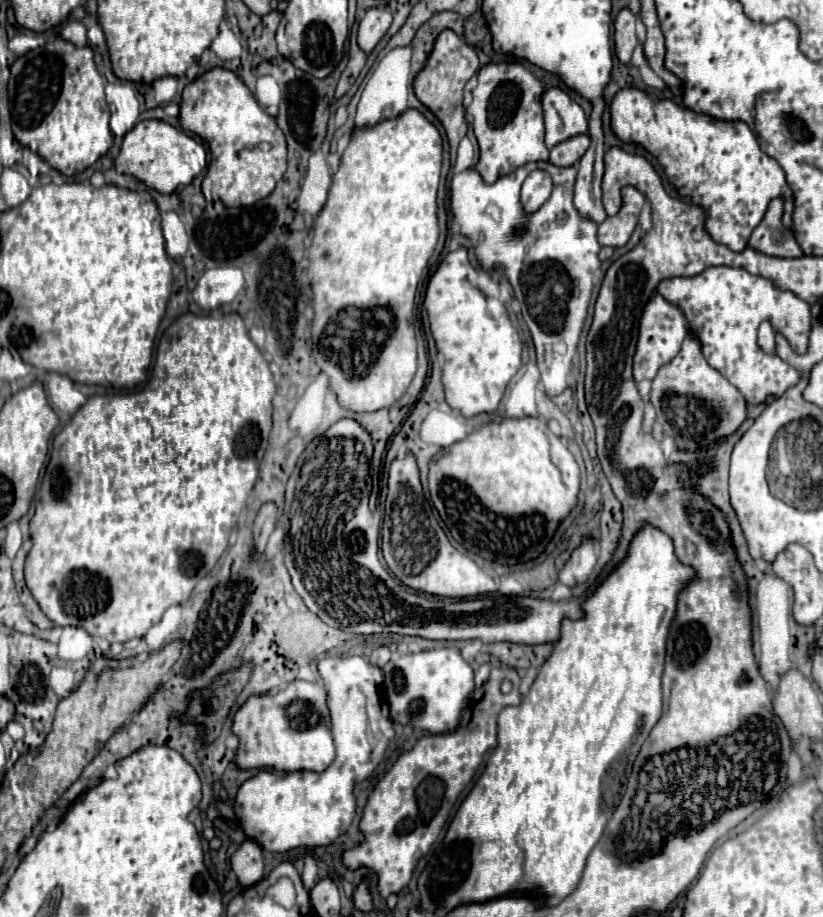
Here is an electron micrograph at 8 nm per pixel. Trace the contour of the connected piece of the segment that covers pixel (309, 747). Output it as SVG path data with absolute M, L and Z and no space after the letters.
M296 680L274 696L250 696L236 712L232 732L240 740L234 758L238 770L272 768L280 772L324 772L334 760L334 742L330 730L330 714L326 708L326 690L318 682Z

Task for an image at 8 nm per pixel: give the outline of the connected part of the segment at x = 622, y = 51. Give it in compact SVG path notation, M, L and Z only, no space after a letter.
M622 8L614 20L614 42L620 62L628 60L632 50L638 46L636 36L636 14L630 8Z

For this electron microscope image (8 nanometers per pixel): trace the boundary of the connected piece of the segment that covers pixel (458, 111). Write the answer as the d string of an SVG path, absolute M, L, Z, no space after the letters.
M444 30L434 44L434 50L428 58L426 68L416 76L414 80L414 92L418 96L418 100L428 106L438 120L444 124L448 140L450 140L450 154L452 158L456 156L456 148L462 136L466 136L468 132L468 122L464 118L464 86L466 82L480 70L480 60L474 52L472 46L468 46L458 34L454 34L452 30Z

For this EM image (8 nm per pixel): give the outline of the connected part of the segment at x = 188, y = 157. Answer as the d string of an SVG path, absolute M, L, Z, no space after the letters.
M142 120L126 136L116 158L116 172L132 174L142 180L148 188L154 188L162 194L172 194L180 186L188 186L194 176L206 166L204 146L188 136L182 130L176 130L172 124L162 120Z

